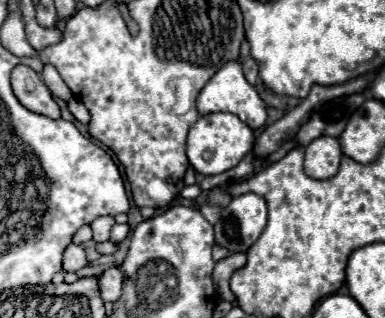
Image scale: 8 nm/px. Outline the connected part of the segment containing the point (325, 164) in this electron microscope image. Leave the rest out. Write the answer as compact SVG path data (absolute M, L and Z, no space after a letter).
M318 137L304 151L304 171L308 177L330 179L338 173L342 149L336 137Z

